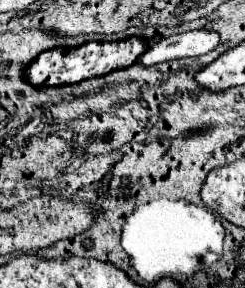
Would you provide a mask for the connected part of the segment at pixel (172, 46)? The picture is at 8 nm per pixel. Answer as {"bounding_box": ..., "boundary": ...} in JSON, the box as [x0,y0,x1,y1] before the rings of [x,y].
{"bounding_box":[139,30,219,66],"boundary":[[[189,30],[183,34],[175,34],[163,38],[161,42],[153,44],[139,62],[143,66],[153,66],[159,62],[167,62],[173,58],[187,58],[187,56],[203,56],[211,52],[219,44],[219,34],[213,30]]]}

